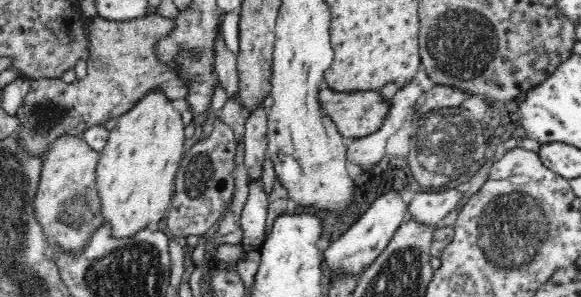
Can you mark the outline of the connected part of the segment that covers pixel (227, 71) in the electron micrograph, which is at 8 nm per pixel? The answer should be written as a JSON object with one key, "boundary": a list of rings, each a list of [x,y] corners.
{"boundary":[[[222,32],[215,39],[214,69],[220,84],[226,89],[227,95],[239,94],[239,79],[237,74],[237,55],[232,53],[224,42]]]}

